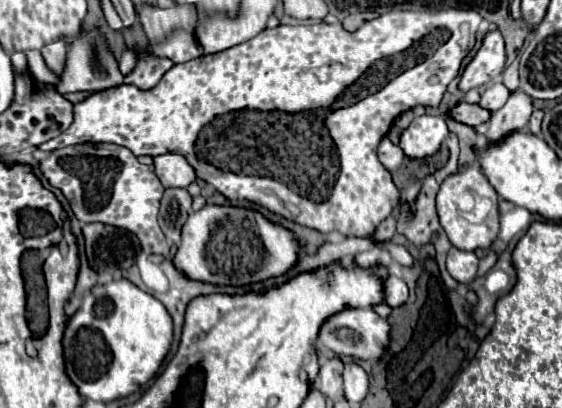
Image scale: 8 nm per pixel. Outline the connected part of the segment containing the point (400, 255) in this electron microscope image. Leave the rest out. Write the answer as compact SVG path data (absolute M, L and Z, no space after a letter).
M383 245L383 249L387 249L387 251L391 253L391 257L393 257L395 261L399 261L401 265L411 267L411 265L415 263L415 257L413 257L405 247L399 247L399 245Z

